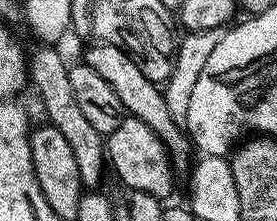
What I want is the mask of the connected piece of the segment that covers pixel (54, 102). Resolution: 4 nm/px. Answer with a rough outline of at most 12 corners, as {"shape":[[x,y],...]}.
{"shape":[[51,45],[27,59],[47,123],[73,148],[84,188],[108,170],[105,136],[85,117],[71,67]]}

